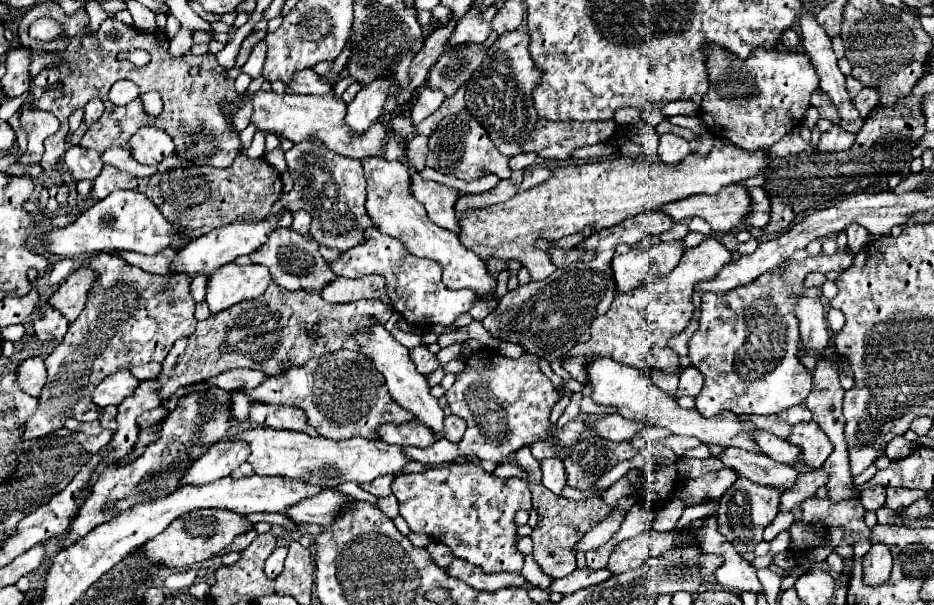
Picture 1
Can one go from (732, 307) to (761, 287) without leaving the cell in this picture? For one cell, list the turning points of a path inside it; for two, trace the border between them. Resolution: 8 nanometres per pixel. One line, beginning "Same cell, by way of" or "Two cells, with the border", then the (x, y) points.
Same cell, by way of (739, 305)

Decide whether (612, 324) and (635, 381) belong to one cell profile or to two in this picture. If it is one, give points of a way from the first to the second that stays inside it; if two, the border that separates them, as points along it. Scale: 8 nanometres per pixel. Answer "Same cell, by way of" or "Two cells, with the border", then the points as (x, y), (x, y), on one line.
Two cells, with the border (591, 396), (593, 388), (588, 378), (587, 367), (597, 357), (609, 356), (611, 359), (623, 363), (623, 365), (628, 365), (642, 371), (650, 378)

